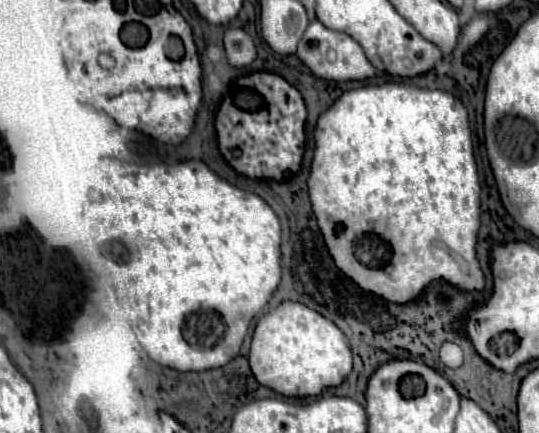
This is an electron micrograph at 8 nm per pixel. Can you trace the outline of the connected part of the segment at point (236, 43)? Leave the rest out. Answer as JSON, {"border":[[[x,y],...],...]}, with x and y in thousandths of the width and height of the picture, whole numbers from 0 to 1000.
{"border":[[[425,65],[417,74],[414,106],[417,106],[417,125],[421,125],[425,148],[436,152],[436,157],[462,152],[477,129],[473,102],[469,102],[466,83],[451,65]]]}

